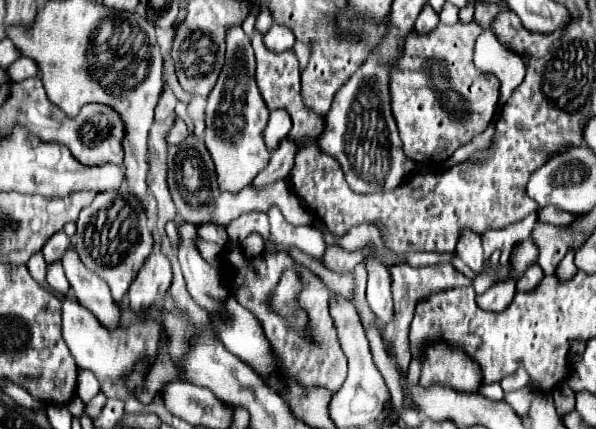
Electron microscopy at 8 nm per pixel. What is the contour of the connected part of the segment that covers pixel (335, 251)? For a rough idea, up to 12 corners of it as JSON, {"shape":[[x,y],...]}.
{"shape":[[327,245],[323,263],[339,275],[347,275],[363,261],[361,251],[345,251]]}

